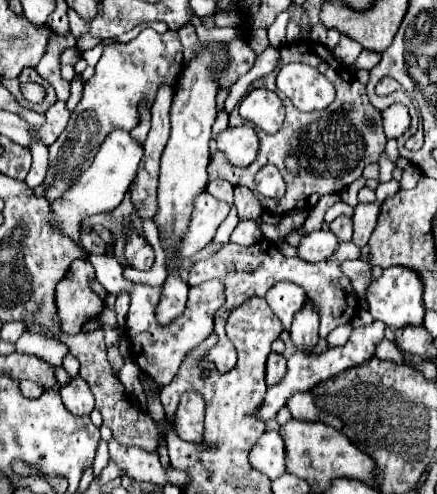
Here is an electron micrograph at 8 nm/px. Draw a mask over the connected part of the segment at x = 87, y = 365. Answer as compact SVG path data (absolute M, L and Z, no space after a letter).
M97 328L93 332L87 334L63 334L61 342L69 346L69 352L81 362L81 376L83 380L89 384L93 396L95 396L95 408L103 414L103 424L111 428L113 438L125 446L137 446L143 448L147 452L155 452L157 442L159 442L159 428L155 426L155 422L149 418L149 414L145 414L143 410L139 410L131 398L125 394L119 378L113 374L109 360L107 360L107 352L105 352L105 342L103 342L103 328Z

